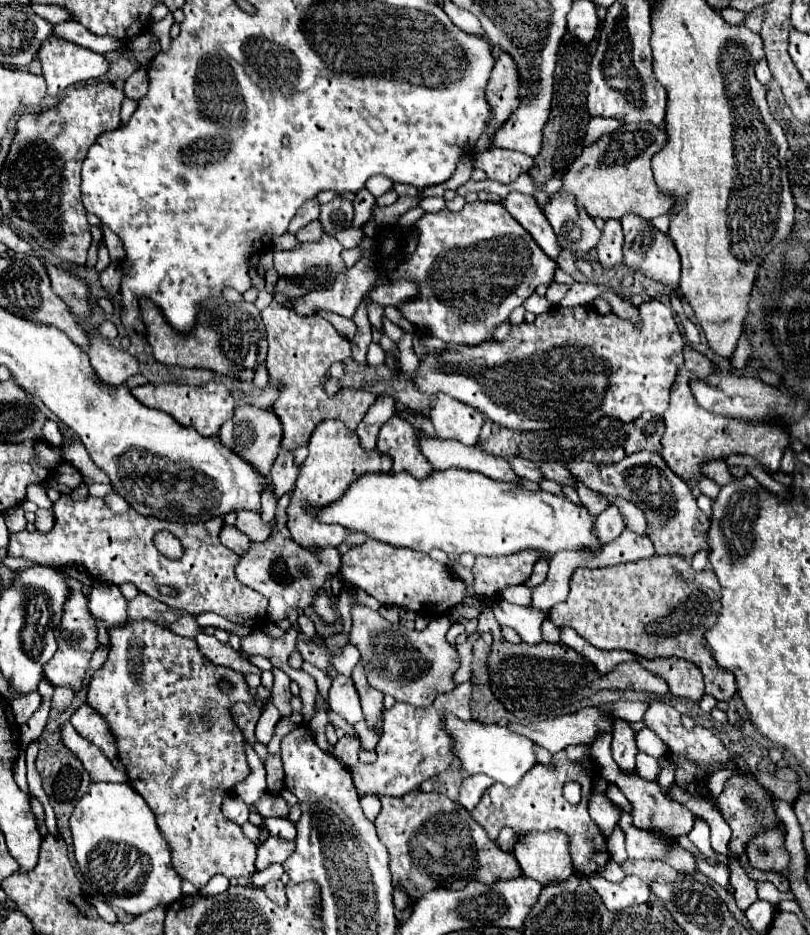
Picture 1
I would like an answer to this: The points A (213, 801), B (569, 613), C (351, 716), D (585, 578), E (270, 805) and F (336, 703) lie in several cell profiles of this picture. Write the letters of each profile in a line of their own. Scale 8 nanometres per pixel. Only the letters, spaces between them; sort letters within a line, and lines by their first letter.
A
B D
C F
E

